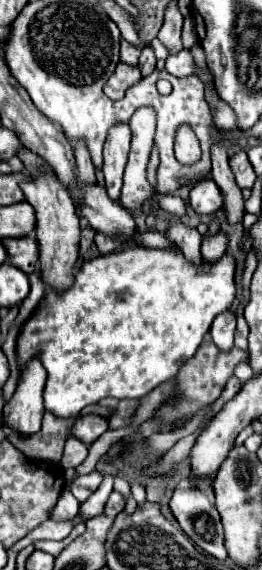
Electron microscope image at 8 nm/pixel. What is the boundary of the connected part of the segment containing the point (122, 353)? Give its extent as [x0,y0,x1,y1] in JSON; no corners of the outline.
[16,247,236,419]

